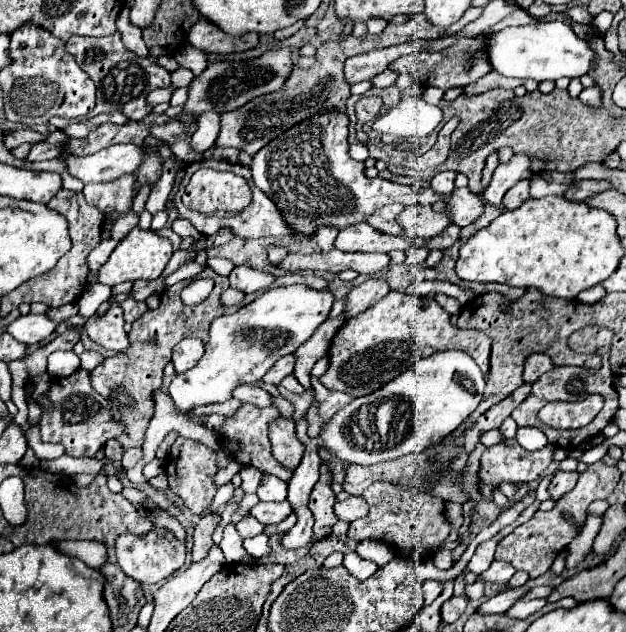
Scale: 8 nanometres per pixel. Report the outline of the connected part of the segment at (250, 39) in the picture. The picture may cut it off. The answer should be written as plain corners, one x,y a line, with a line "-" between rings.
200,17
188,31
188,43
206,53
232,53
232,51
246,51
256,47
258,35
250,31
240,37
234,37
224,33
212,21

